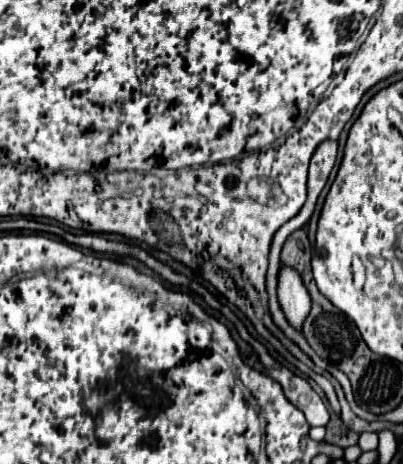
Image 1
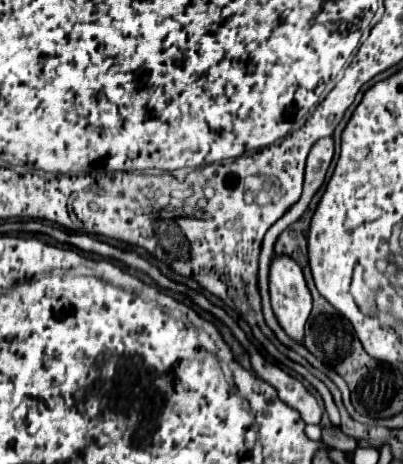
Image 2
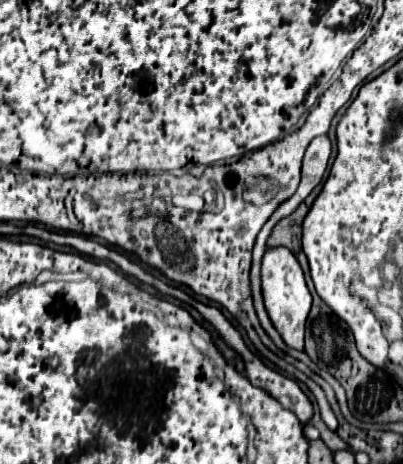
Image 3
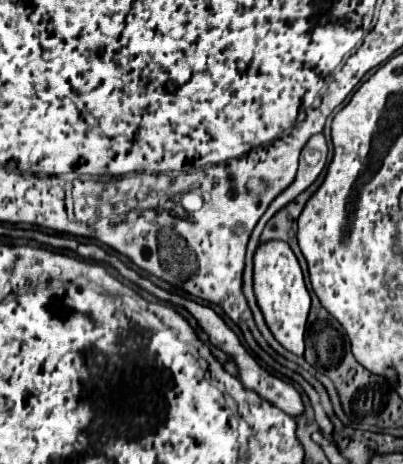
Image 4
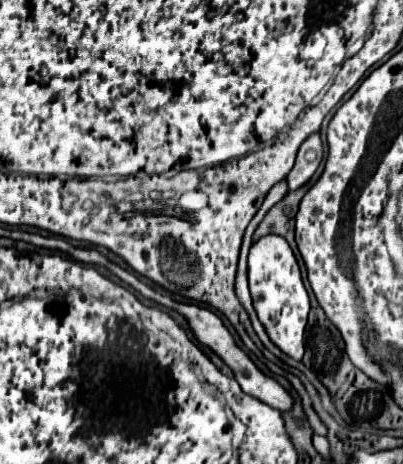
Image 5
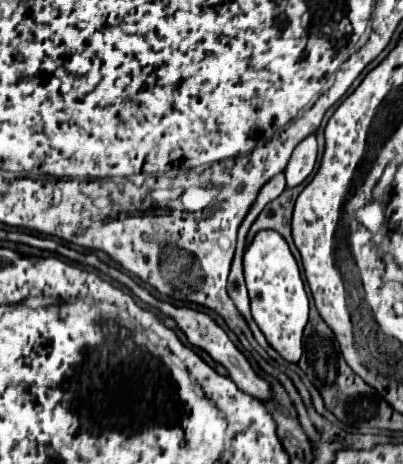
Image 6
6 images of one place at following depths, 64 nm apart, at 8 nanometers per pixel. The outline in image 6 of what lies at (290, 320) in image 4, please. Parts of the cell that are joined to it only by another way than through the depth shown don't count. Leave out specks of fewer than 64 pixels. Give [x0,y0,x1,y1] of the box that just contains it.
[244,230,308,362]

